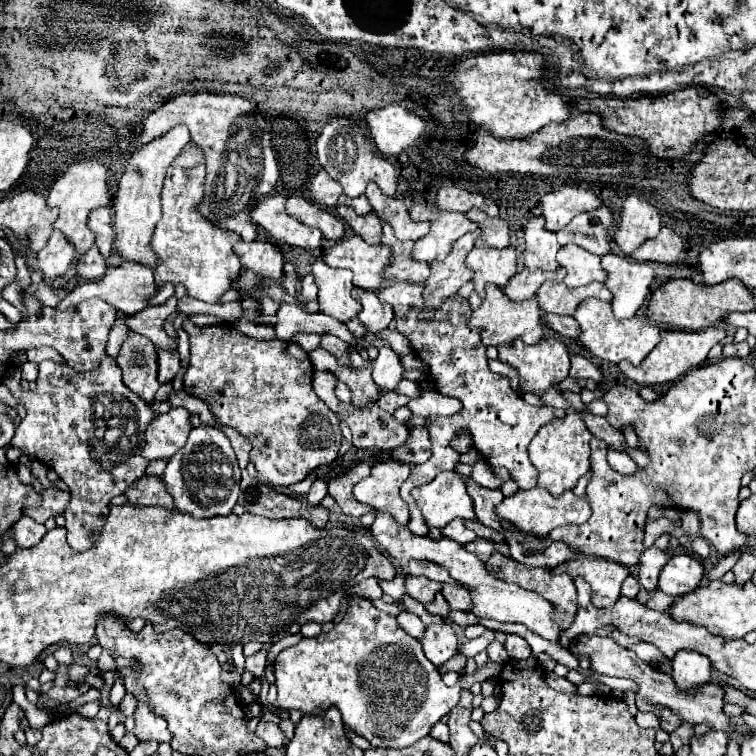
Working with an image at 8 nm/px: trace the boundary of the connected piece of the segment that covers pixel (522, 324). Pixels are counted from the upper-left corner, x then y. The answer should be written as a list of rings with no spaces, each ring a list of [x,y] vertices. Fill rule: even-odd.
[[[487,284],[485,286],[485,298],[481,302],[481,306],[471,314],[467,326],[475,326],[481,330],[483,336],[483,344],[485,346],[503,346],[503,344],[513,344],[515,340],[523,340],[525,344],[537,344],[543,336],[543,322],[541,322],[541,310],[537,306],[537,300],[523,300],[513,304],[501,288],[497,288],[495,284]]]

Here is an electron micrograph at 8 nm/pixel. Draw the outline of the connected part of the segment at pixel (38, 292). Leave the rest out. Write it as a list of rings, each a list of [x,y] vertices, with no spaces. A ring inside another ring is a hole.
[[[41,282],[41,284],[35,286],[33,296],[35,296],[41,304],[45,304],[45,306],[53,306],[53,308],[55,308],[55,306],[59,304],[59,300],[63,300],[65,290],[53,290],[51,286],[47,286],[45,282]]]

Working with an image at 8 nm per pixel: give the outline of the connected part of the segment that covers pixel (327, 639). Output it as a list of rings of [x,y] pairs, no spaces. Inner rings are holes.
[[[357,596],[351,600],[345,618],[333,626],[331,632],[315,638],[303,638],[299,644],[285,648],[273,662],[277,684],[277,706],[297,708],[303,714],[321,716],[331,706],[341,712],[347,730],[359,734],[375,748],[407,748],[427,736],[431,728],[449,714],[461,698],[463,688],[471,688],[471,680],[487,680],[497,676],[502,664],[489,660],[487,666],[477,666],[473,674],[465,674],[457,686],[445,686],[439,670],[425,658],[421,642],[411,638],[395,616],[385,614],[373,606],[371,600]]]

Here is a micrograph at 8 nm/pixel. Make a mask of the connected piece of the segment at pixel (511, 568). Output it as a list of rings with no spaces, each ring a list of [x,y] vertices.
[[[493,554],[487,562],[485,562],[487,570],[499,578],[499,580],[505,580],[505,582],[511,582],[511,584],[517,584],[525,590],[531,590],[531,592],[537,592],[541,594],[547,602],[553,604],[555,608],[555,622],[559,624],[561,630],[567,630],[571,624],[573,624],[573,618],[575,618],[575,612],[577,612],[577,590],[575,590],[575,584],[573,580],[567,576],[567,574],[561,574],[561,576],[553,576],[549,568],[529,568],[513,558],[505,558],[501,554]]]

